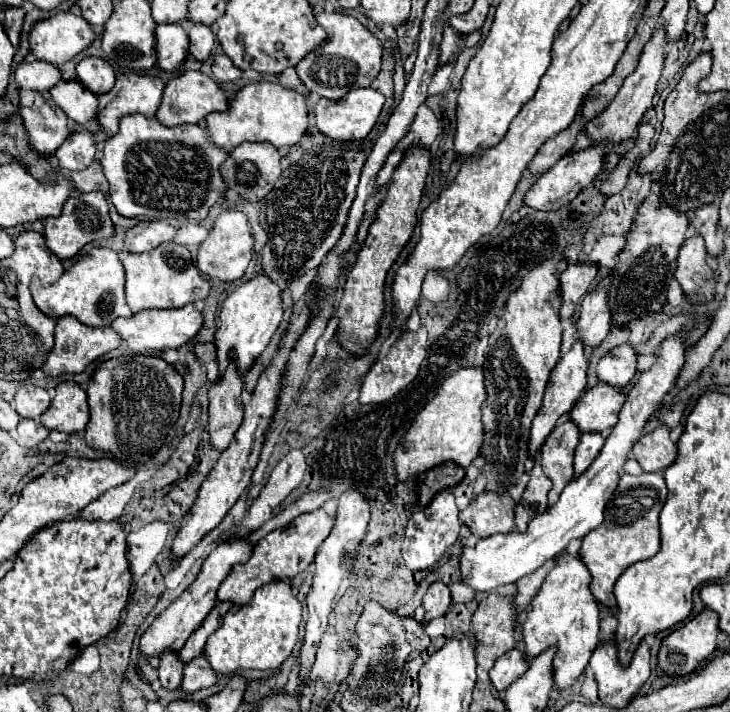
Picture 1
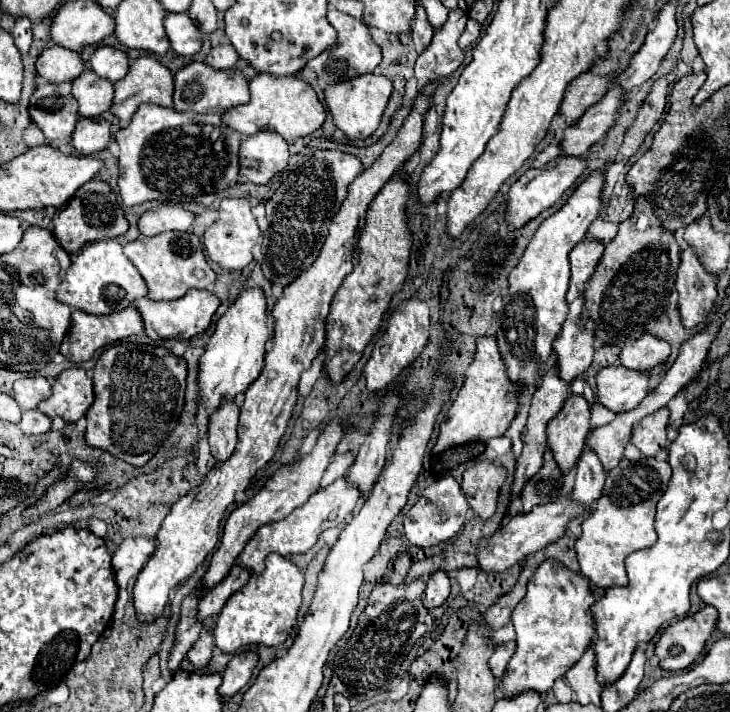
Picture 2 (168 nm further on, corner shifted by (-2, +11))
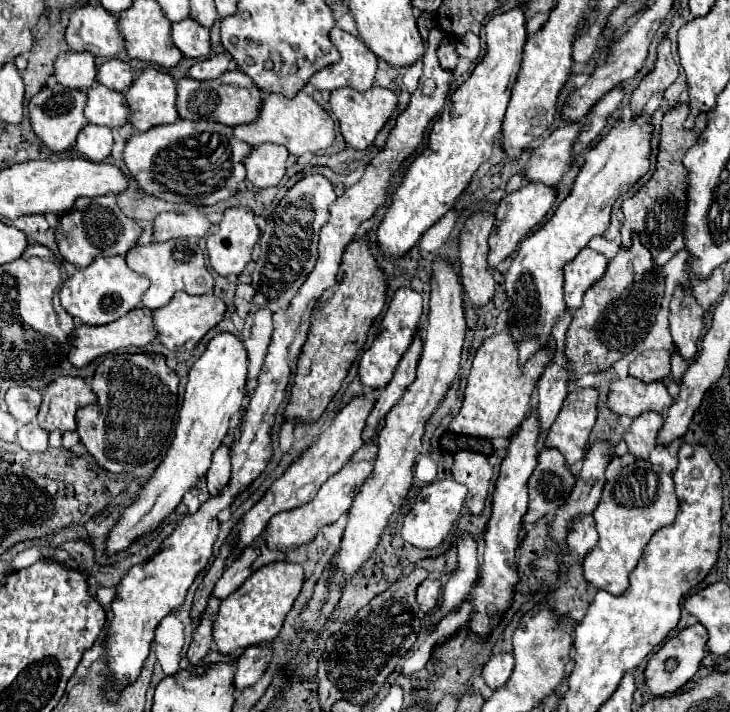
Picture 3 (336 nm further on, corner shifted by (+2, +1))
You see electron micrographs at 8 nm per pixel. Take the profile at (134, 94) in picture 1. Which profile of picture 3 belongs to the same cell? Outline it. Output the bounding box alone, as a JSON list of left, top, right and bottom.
[124,68,178,132]

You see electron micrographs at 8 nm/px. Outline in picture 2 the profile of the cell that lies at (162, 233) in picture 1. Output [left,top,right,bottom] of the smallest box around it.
[138,206,196,236]

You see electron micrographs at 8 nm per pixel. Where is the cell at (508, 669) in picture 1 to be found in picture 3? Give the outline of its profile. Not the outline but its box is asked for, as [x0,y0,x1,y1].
[482,652,514,690]

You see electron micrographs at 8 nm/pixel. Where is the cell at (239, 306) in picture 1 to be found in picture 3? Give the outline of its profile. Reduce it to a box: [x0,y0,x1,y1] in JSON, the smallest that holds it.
[108,332,248,554]

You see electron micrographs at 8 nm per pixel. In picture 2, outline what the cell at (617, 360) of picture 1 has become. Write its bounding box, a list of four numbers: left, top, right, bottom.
[620,334,670,370]

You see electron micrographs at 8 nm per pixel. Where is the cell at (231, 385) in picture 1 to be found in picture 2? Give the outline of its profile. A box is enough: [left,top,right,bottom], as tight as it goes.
[208,402,240,462]

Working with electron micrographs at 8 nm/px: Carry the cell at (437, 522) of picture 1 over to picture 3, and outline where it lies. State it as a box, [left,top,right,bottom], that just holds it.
[402,480,466,550]

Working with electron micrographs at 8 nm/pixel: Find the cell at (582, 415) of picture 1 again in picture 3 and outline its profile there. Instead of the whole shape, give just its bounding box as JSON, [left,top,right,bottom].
[608,376,672,418]

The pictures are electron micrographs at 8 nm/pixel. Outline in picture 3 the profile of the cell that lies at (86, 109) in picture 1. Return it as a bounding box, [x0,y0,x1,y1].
[84,84,128,128]

